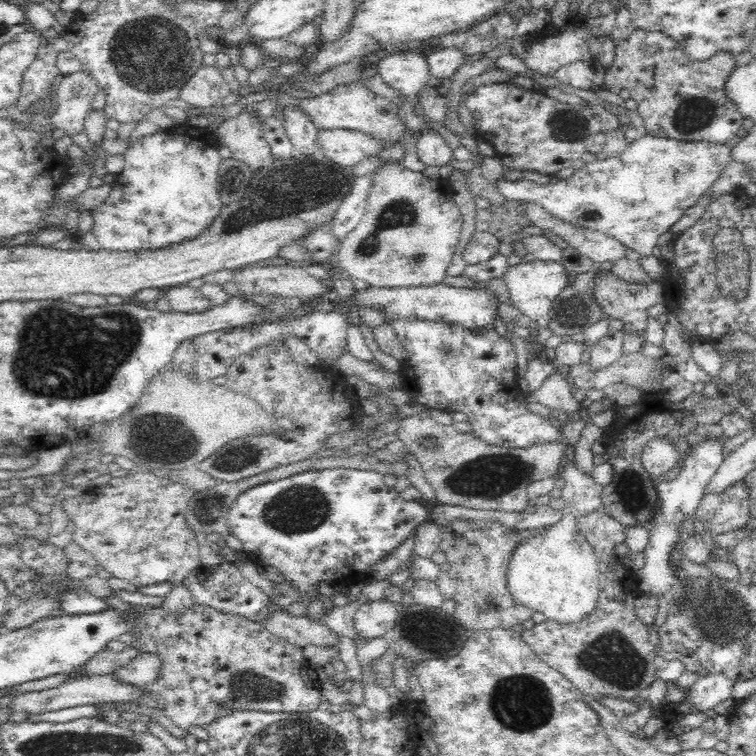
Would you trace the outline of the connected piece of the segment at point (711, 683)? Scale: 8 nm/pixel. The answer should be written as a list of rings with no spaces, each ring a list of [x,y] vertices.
[[[726,675],[701,676],[687,690],[687,703],[692,712],[712,713],[714,707],[732,697],[734,682]]]

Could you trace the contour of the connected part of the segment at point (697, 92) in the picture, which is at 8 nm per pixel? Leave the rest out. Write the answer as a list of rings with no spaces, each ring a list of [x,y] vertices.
[[[635,29],[627,39],[618,42],[614,62],[604,74],[603,89],[626,89],[637,102],[645,132],[650,136],[726,145],[744,121],[738,105],[726,96],[725,90],[739,57],[728,51],[716,51],[710,58],[692,59],[684,49],[686,43],[662,31]]]

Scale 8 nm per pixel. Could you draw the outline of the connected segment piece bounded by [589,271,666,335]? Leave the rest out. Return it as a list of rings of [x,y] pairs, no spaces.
[[[603,271],[597,278],[594,278],[589,291],[608,318],[622,321],[624,323],[623,332],[626,334],[634,333],[635,335],[645,335],[649,320],[647,310],[666,298],[661,283],[650,281],[648,284],[631,284],[614,276],[612,271]]]

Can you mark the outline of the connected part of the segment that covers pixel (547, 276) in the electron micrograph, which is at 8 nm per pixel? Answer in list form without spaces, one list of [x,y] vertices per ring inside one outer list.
[[[524,260],[523,263],[509,266],[507,271],[508,276],[505,280],[505,284],[508,286],[512,305],[524,315],[530,317],[539,328],[546,327],[551,305],[561,294],[561,290],[570,286],[573,275],[569,274],[566,268],[557,260],[552,262]]]

